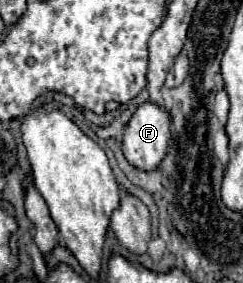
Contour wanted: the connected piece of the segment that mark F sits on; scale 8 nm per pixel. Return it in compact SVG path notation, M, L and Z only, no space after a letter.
M145 101L137 107L123 135L123 155L139 171L159 167L171 139L171 115L159 105Z

